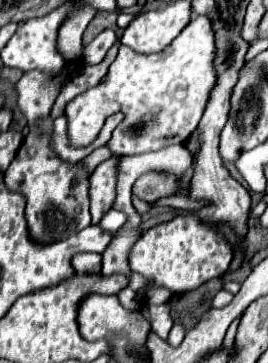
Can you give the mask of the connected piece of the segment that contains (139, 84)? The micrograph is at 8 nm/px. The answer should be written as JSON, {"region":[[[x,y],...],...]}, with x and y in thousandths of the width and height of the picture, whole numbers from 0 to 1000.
{"region":[[[724,47],[597,146],[515,152],[507,140],[455,129],[448,152],[410,179],[396,218],[246,289],[261,399],[336,399],[373,366],[388,328],[440,306],[463,311],[463,328],[396,394],[433,433],[590,416],[634,394],[694,394],[754,322],[776,256],[806,223],[791,185],[799,146],[799,91],[776,47]]]}

